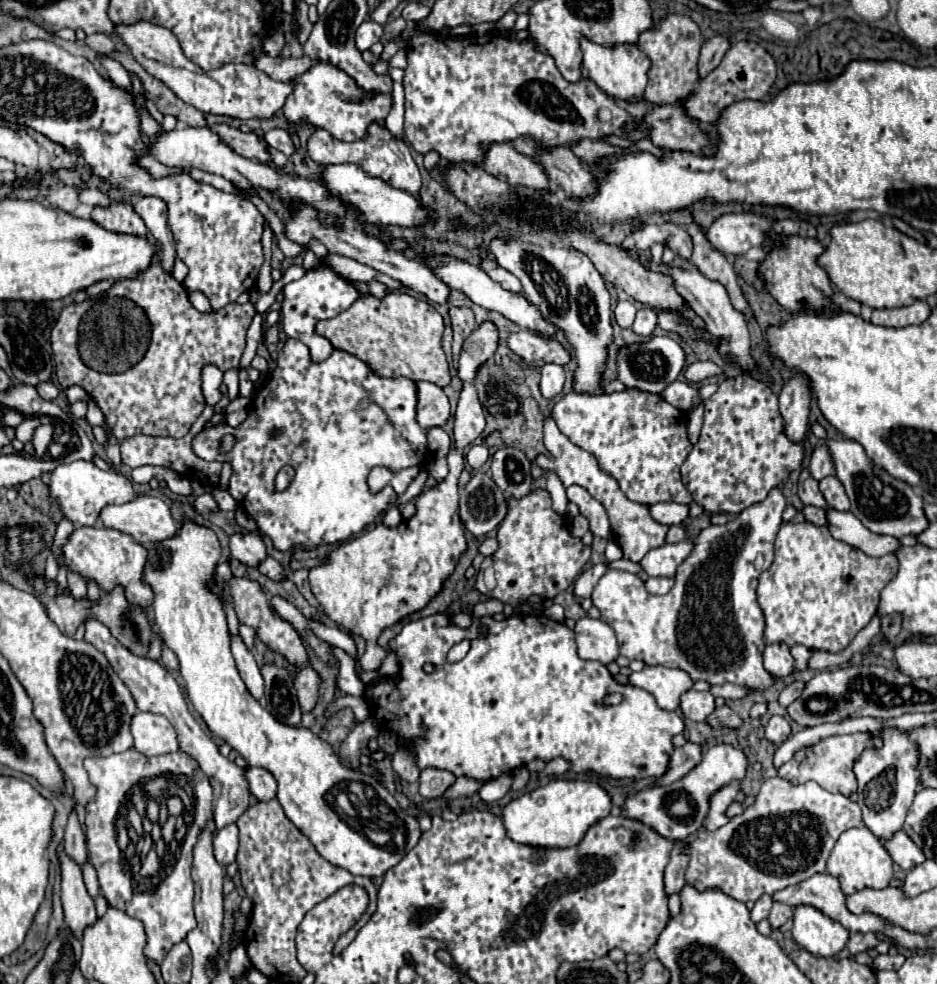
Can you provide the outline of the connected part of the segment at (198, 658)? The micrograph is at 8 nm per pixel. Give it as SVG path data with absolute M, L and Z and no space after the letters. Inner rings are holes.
M186 522L180 526L180 530L174 538L158 542L158 544L150 546L148 550L150 550L150 556L148 556L148 562L144 568L144 580L154 590L152 608L154 608L154 616L156 616L156 626L158 626L164 642L168 644L168 648L172 648L176 652L176 656L180 660L180 674L188 688L188 698L192 700L196 712L202 714L210 732L220 736L222 740L226 740L250 764L272 772L272 776L278 782L278 802L282 804L284 814L300 832L304 832L304 836L314 844L314 848L318 850L318 854L322 858L326 858L334 866L348 870L354 876L368 876L368 878L384 876L392 866L396 866L418 844L420 834L422 834L420 826L418 826L418 818L408 816L400 808L400 804L394 800L394 796L382 784L378 784L372 776L346 766L338 758L338 754L330 748L330 744L326 744L324 740L320 740L318 736L314 736L310 730L306 730L302 726L280 724L268 710L264 710L252 698L252 694L248 692L248 688L244 686L244 682L236 670L236 662L230 652L230 632L226 626L224 606L222 606L220 598L214 596L206 588L206 584L214 576L214 568L220 558L220 544L218 544L216 534L210 528L202 528L202 526ZM354 782L360 782L364 786L364 794L368 794L366 796L368 806L370 806L370 800L378 802L378 826L372 826L372 822L366 822L360 816L360 812L356 810L356 806L352 804L350 792L352 792Z

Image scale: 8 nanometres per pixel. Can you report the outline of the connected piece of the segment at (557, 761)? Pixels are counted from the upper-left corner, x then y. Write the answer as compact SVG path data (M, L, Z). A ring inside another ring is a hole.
M554 758L554 760L548 762L546 768L542 770L542 778L546 778L546 776L562 776L568 768L570 768L570 764L568 764L564 758Z

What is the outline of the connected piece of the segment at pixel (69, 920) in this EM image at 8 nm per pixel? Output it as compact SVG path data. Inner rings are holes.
M62 846L58 848L60 864L62 864L62 906L64 906L64 922L82 940L84 930L96 922L94 900L88 896L86 886L82 882L80 866L70 860Z

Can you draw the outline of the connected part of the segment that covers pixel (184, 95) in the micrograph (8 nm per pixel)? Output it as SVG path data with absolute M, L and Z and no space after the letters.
M152 22L116 24L114 34L152 76L162 80L180 100L206 114L232 116L238 120L266 120L284 106L286 96L292 92L290 82L276 82L252 64L224 64L212 72L200 70L200 66L184 56L176 36L170 30L164 30L164 26Z

